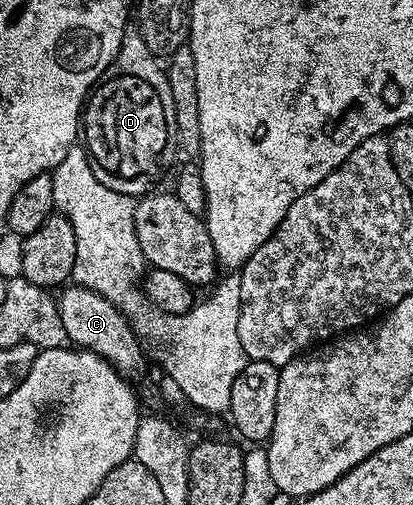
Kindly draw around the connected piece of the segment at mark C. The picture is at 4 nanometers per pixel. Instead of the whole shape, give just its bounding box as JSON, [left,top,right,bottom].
[57,284,143,376]

